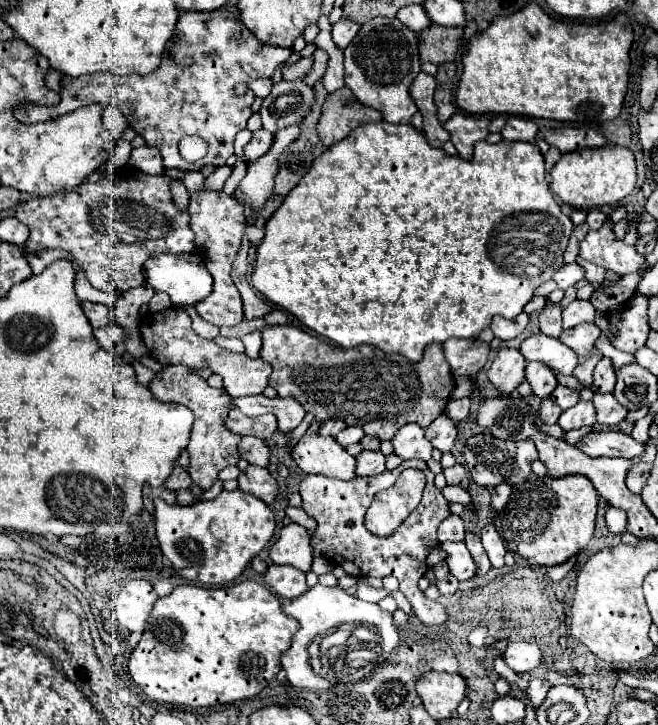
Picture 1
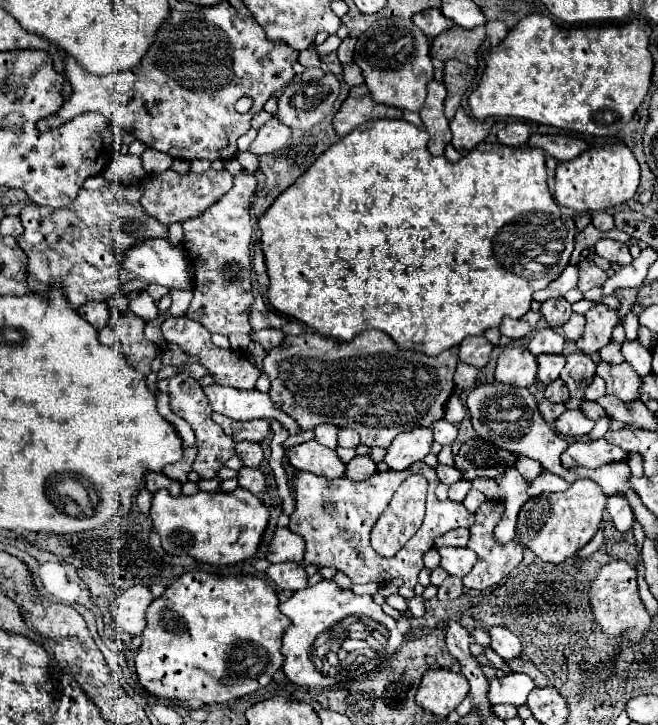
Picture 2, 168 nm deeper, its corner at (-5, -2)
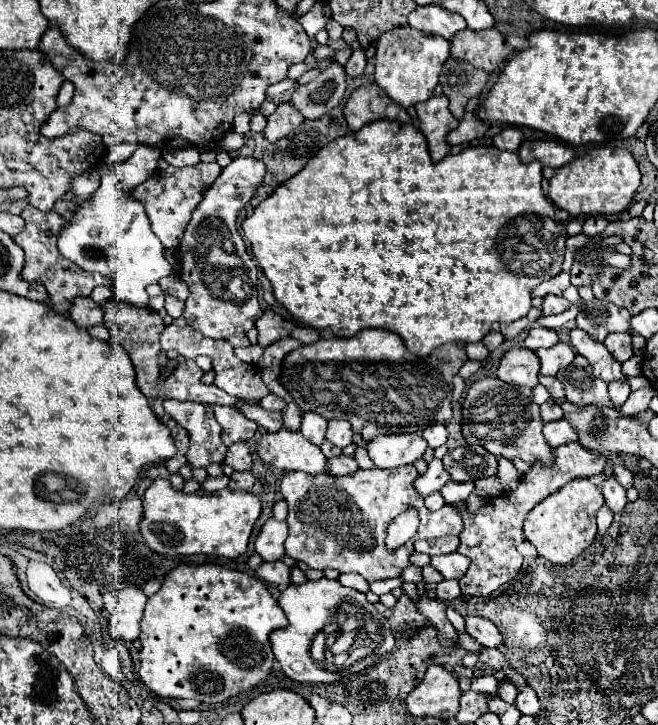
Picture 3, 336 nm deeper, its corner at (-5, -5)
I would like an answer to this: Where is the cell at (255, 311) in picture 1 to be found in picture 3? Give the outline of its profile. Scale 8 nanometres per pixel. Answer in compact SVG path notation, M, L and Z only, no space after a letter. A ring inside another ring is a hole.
M268 308L256 320L256 330L258 330L258 344L264 348L280 338L290 336L290 332L294 330L294 322L282 318L280 314L276 314L274 310Z

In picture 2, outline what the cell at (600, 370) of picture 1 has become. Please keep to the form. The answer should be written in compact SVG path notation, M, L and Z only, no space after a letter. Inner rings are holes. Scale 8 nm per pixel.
M608 343L606 347L602 347L602 351L600 351L600 357L604 359L604 361L608 361L608 363L622 363L624 361L624 355L622 355L622 343Z

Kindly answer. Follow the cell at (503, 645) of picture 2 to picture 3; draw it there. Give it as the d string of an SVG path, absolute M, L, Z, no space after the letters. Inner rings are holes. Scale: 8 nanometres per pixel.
M466 616L466 632L486 648L500 648L504 644L500 630L486 618Z

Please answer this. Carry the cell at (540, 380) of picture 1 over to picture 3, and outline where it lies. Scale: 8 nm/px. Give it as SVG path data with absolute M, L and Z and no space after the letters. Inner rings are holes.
M558 342L556 346L552 348L546 348L546 350L538 350L536 352L540 356L540 374L542 376L556 376L556 372L560 368L566 368L572 360L574 360L574 350L564 344L564 342Z

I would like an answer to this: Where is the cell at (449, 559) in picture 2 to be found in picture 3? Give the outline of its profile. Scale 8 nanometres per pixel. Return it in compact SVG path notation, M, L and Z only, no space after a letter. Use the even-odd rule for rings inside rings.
M452 552L452 554L444 554L444 556L436 556L430 562L446 580L460 580L466 570L470 568L470 558L460 554L460 552Z

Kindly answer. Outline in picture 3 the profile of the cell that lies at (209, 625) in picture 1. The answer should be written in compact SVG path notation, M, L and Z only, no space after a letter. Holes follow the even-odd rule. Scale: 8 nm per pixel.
M180 564L168 572L162 588L146 602L140 632L140 680L160 698L196 698L204 704L224 704L270 676L274 654L268 636L286 626L282 608L258 578L216 564Z

